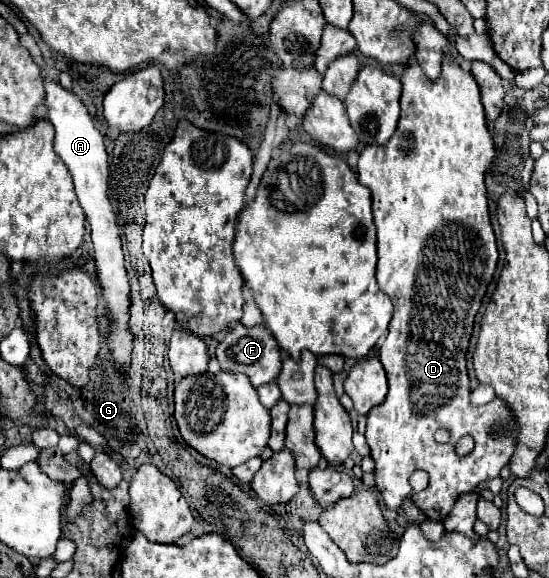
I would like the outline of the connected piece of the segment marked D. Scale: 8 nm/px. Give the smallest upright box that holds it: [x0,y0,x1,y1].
[357,58,517,522]

